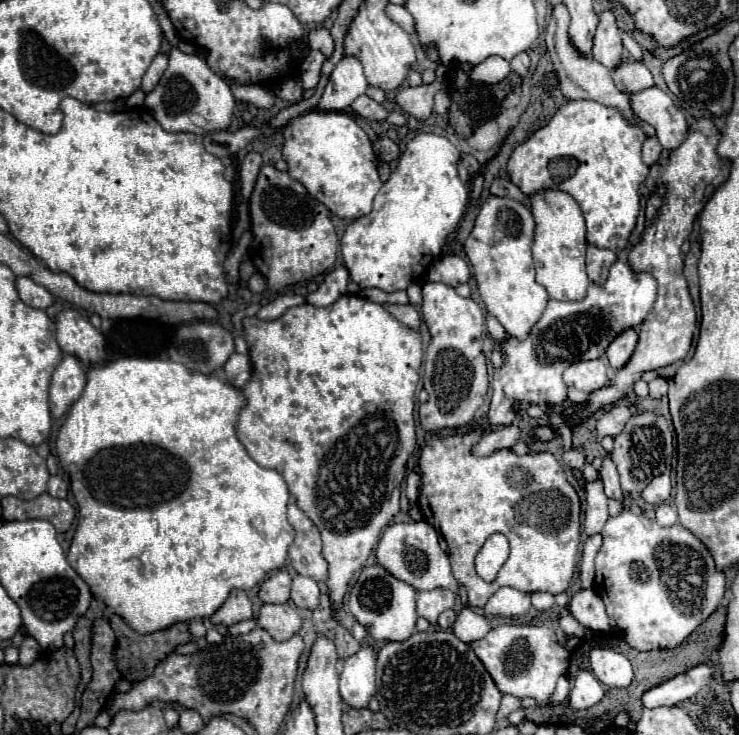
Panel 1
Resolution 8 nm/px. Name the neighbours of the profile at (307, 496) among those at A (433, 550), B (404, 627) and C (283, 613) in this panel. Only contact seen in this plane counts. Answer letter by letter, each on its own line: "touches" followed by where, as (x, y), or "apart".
A: touches (381, 534)
B: touches (351, 583)
C: apart

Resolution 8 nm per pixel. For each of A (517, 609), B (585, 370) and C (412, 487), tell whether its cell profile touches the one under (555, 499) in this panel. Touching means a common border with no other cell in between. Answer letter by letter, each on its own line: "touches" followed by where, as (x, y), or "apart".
A: touches (503, 587)
B: apart
C: touches (419, 488)

